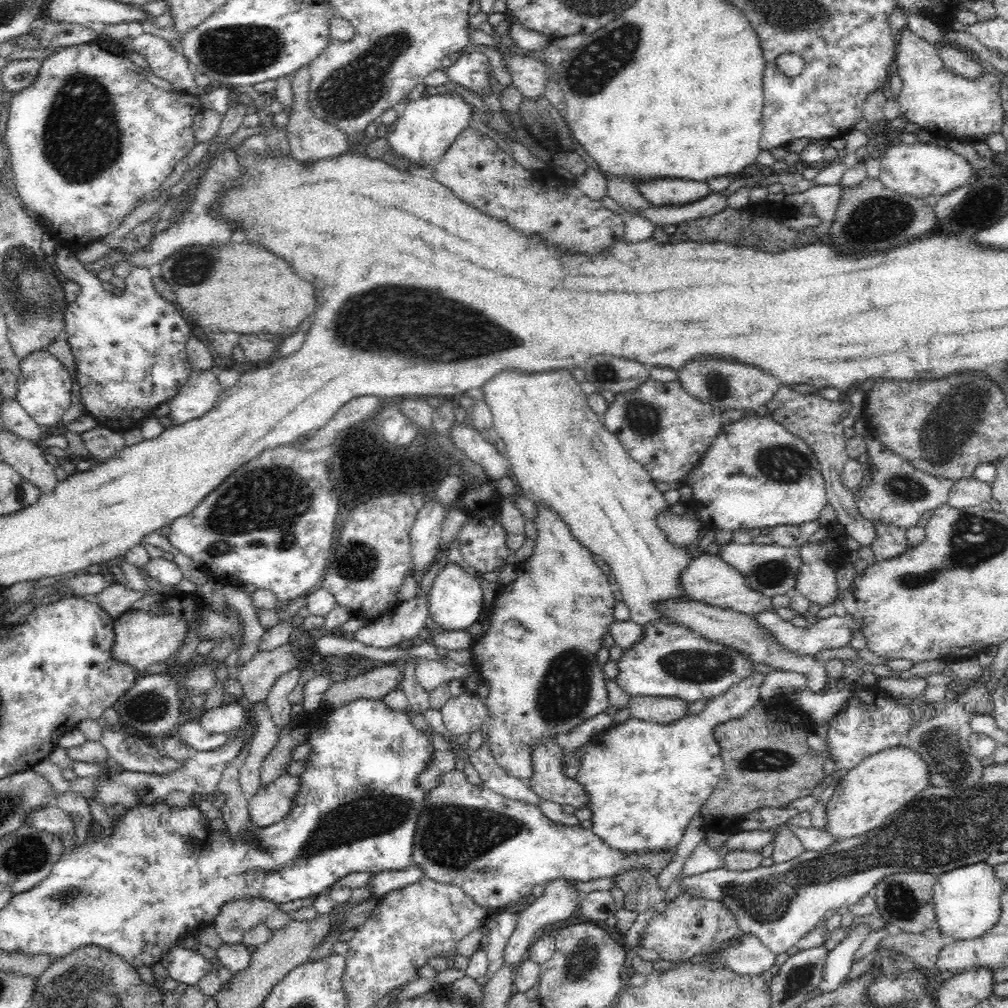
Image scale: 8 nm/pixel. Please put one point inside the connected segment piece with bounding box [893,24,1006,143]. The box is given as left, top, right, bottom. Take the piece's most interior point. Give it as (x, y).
(948, 106)

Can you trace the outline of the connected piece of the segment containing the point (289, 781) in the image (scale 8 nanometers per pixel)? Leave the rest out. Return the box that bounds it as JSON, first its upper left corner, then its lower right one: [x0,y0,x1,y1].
[249,773,299,828]

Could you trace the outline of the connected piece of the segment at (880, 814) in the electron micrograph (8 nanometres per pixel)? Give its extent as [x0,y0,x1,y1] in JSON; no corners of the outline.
[826,746,928,840]

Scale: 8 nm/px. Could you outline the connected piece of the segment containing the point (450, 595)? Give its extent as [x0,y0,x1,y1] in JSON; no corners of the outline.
[428,563,483,631]

